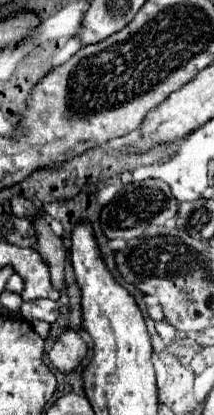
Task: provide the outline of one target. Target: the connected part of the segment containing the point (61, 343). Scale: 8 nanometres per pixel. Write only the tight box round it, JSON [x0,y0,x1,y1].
[50,329,88,373]

